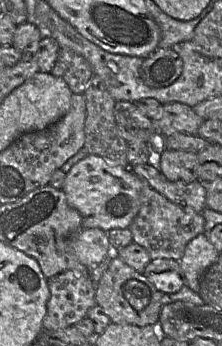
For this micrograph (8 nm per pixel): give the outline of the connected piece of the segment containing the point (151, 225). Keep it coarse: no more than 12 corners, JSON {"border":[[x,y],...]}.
{"border":[[143,183],[129,226],[152,259],[180,260],[202,213]]}

